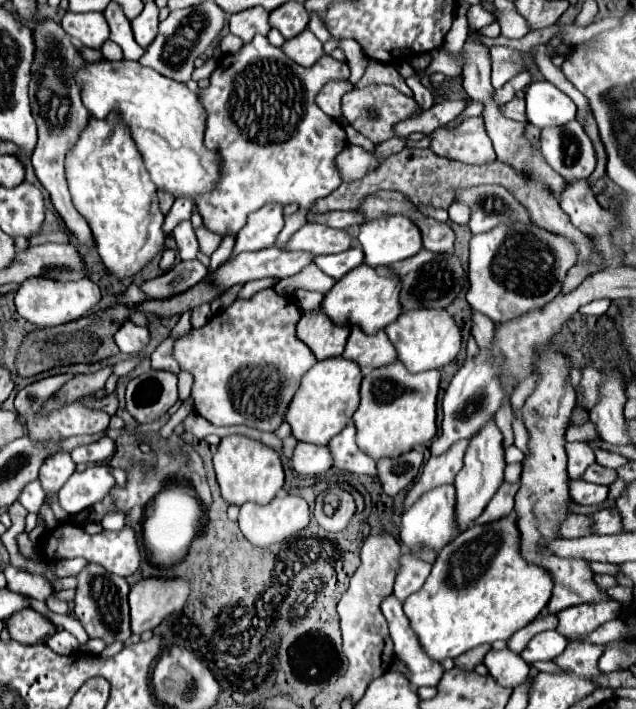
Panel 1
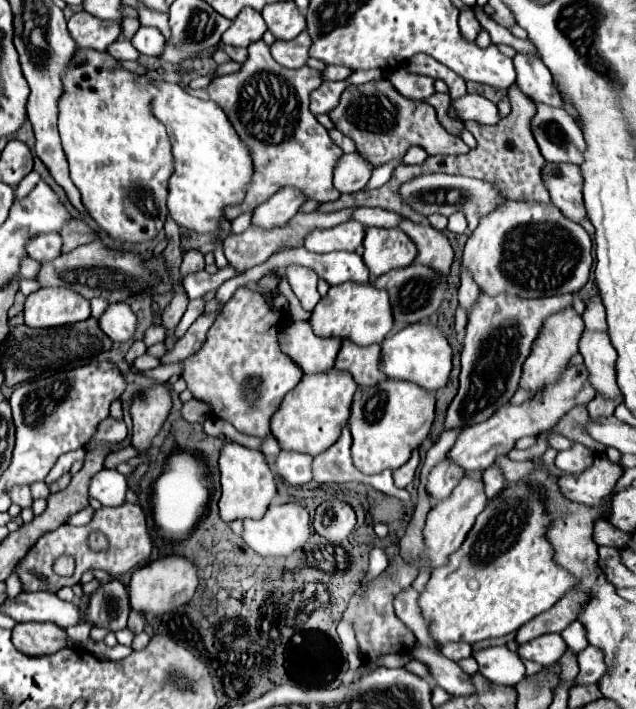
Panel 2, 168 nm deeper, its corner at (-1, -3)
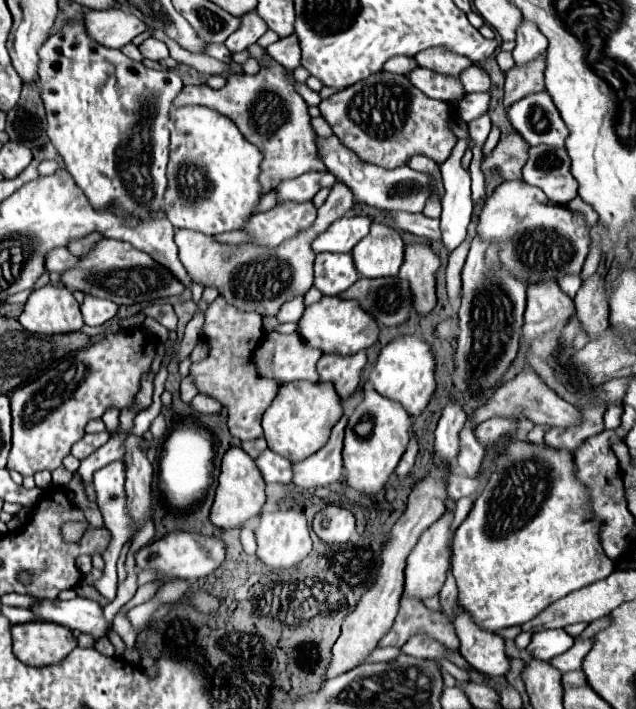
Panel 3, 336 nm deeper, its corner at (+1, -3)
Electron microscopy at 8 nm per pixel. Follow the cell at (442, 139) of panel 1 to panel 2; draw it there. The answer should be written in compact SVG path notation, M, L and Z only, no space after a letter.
M388 79L350 85L340 95L340 103L336 105L336 109L332 109L330 119L338 131L342 131L356 143L356 151L372 167L380 167L392 159L402 159L414 145L422 147L428 155L462 155L470 151L460 137L450 135L438 123L432 105L400 95Z

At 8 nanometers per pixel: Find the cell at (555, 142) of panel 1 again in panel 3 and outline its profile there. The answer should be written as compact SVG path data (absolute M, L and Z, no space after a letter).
M546 91L532 93L530 97L516 101L508 111L508 121L528 145L548 145L556 149L566 147L570 131Z

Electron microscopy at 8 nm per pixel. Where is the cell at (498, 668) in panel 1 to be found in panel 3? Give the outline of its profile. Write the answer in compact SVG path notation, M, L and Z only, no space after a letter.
M458 609L454 629L460 639L460 655L476 671L488 677L504 677L510 671L504 639L494 633L482 633L482 629L474 629L474 625L470 625L466 617L462 617L462 609Z

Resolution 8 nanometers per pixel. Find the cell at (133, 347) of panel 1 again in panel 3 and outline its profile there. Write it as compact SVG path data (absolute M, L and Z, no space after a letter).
M86 297L84 303L80 305L82 315L84 315L84 323L90 327L102 325L104 321L112 319L118 313L118 305L106 299L96 299L96 297Z

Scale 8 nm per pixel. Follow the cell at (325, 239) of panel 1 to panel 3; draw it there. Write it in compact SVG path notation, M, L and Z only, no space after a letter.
M364 215L342 217L338 221L334 221L324 233L320 233L312 241L312 249L314 249L314 253L324 253L324 251L350 253L354 249L354 245L368 235L370 223L372 221Z

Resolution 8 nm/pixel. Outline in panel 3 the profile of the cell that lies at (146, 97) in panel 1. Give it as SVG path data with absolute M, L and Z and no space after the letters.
M202 105L172 107L168 117L168 129L170 129L170 169L164 211L170 223L176 229L192 229L204 235L218 235L242 229L242 225L252 215L256 203L260 201L258 175L262 153L258 151L258 147L250 145L226 115Z

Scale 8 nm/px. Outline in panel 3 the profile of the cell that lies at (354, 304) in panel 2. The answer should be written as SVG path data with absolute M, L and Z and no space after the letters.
M324 295L320 301L306 307L302 319L298 321L298 333L308 345L318 347L324 353L350 355L350 353L358 353L362 349L372 347L378 341L380 329L376 319L370 313L366 313L358 301L340 299L336 295L334 297Z

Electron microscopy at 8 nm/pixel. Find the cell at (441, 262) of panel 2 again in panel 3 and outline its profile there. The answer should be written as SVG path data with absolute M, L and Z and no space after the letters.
M408 243L400 277L410 281L414 289L414 307L420 315L426 315L436 305L436 271L440 269L440 255L430 245Z

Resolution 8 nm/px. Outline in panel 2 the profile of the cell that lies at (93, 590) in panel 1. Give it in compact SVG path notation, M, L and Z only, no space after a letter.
M118 579L104 581L92 595L86 621L92 627L108 627L112 631L124 629L128 621L128 593Z

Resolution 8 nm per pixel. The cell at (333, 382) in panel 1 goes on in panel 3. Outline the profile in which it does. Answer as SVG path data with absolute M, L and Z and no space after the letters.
M292 381L280 387L276 399L266 409L262 429L268 441L268 449L290 459L292 463L298 463L326 445L326 441L330 439L330 431L340 421L340 417L340 397L330 381Z

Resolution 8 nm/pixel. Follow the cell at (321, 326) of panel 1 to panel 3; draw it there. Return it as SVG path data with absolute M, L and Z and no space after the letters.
M268 333L256 349L256 367L264 377L274 377L280 383L288 381L318 381L316 363L324 353L310 347L300 333Z

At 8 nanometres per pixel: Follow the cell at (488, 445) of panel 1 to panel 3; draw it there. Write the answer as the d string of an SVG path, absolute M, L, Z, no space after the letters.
M446 511L434 525L430 525L418 539L416 547L408 555L406 561L406 581L404 581L404 595L408 597L430 597L438 595L440 587L446 581L446 573L450 569L450 553L452 553L452 543L454 543L454 531L452 531L452 519L454 511Z

